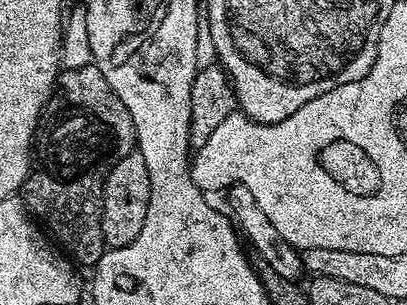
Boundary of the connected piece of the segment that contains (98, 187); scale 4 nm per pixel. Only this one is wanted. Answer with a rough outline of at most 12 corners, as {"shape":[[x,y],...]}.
{"shape":[[63,68],[21,197],[76,265],[103,257],[103,183],[133,118]]}

